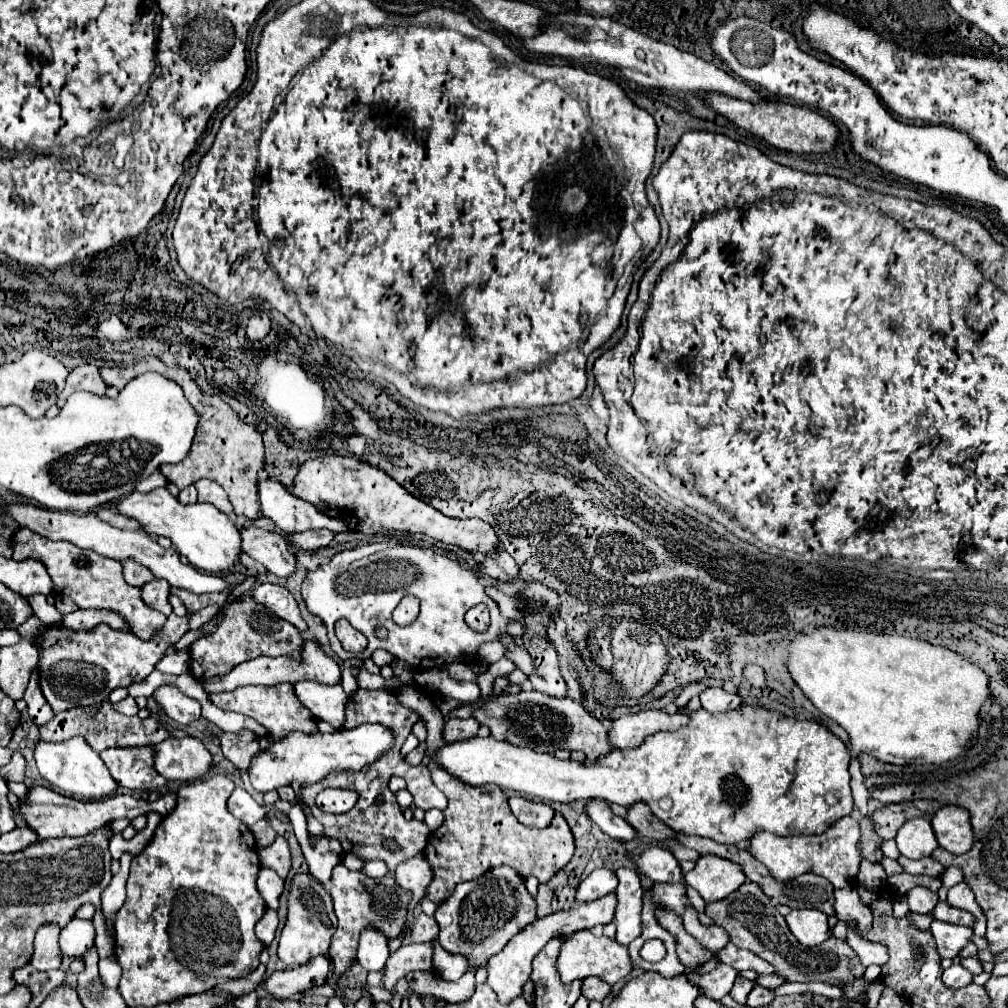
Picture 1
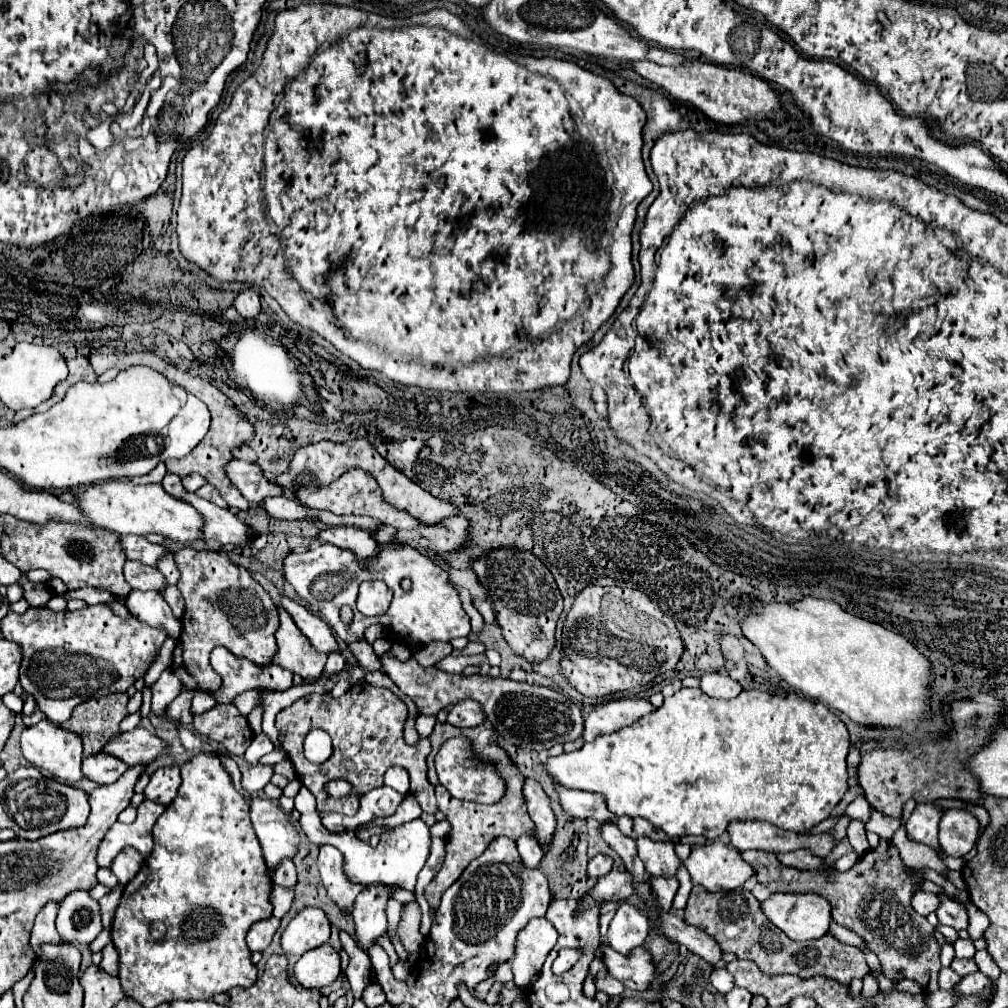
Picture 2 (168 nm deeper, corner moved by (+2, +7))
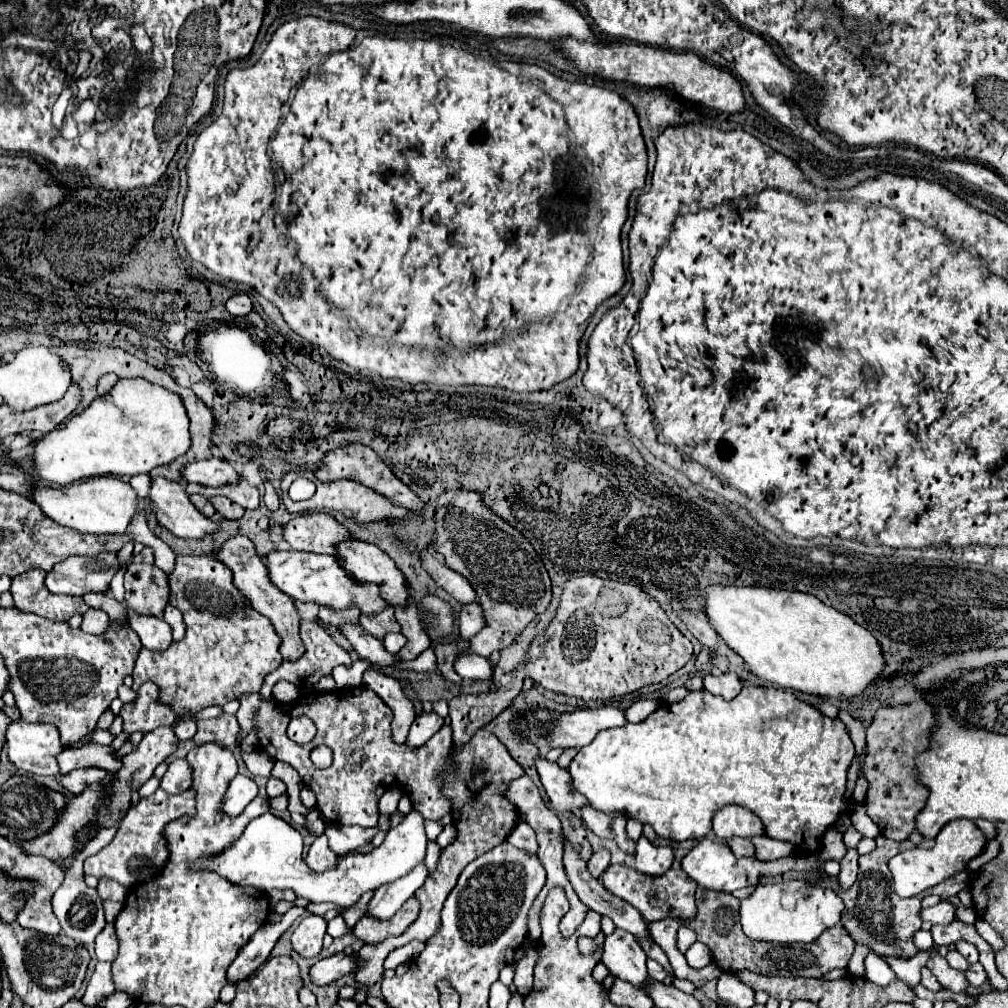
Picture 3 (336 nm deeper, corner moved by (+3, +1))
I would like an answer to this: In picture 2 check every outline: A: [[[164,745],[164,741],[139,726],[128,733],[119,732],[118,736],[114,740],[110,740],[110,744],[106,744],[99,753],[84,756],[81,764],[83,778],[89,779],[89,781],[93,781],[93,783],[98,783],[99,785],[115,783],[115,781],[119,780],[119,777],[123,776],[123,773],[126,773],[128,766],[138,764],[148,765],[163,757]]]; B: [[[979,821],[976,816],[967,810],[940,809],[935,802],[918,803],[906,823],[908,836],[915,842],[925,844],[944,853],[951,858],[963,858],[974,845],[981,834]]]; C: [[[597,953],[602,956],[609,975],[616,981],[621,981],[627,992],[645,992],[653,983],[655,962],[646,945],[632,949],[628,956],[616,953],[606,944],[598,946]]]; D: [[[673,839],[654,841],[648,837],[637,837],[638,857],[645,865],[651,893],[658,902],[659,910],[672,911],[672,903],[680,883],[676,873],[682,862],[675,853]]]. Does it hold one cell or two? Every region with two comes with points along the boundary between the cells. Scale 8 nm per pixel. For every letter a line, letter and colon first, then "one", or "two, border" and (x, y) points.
A: two, border (100, 752), (114, 755), (127, 766)
B: two, border (944, 810), (937, 825), (937, 839), (942, 852)
C: one
D: two, border (648, 876), (662, 876), (675, 876)

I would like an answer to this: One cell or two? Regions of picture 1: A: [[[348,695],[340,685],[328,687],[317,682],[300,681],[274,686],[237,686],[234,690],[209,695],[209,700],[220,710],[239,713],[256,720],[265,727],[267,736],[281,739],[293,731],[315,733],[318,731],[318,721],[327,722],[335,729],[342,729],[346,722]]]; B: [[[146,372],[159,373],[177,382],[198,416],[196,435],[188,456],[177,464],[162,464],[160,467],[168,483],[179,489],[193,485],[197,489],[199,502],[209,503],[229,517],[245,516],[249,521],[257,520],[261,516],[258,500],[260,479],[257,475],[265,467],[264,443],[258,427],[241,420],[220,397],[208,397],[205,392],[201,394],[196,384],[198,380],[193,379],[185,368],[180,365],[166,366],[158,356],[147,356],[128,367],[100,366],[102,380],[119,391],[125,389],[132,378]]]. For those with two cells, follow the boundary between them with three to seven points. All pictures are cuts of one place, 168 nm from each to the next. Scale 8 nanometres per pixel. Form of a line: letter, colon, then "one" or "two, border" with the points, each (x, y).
A: two, border (292, 683), (293, 692), (317, 721)
B: two, border (191, 484), (200, 478), (215, 481), (226, 493), (235, 515)

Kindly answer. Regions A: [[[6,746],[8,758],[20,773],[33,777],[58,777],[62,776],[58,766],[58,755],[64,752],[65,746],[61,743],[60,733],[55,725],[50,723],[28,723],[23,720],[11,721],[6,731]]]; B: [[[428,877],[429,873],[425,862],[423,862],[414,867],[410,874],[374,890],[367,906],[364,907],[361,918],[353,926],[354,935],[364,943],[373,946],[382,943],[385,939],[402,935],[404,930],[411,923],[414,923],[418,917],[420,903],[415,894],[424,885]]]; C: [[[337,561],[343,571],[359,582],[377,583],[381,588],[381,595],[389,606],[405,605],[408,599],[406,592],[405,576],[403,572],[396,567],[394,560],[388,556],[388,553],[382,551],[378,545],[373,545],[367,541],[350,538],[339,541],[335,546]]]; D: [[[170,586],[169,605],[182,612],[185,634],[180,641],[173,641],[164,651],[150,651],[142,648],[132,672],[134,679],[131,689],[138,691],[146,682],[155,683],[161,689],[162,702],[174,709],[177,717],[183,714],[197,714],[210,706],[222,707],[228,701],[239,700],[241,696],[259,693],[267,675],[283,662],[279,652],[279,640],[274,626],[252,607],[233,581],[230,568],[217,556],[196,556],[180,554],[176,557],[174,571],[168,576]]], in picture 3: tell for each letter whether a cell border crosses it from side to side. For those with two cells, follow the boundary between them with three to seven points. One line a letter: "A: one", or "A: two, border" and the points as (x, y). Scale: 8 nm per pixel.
A: one
B: two, border (414, 896), (390, 918), (373, 918), (362, 915)
C: one
D: one

